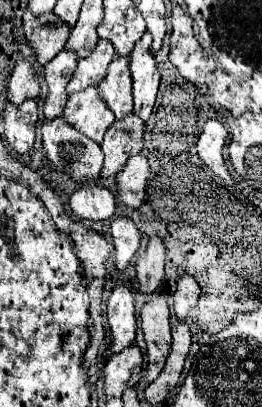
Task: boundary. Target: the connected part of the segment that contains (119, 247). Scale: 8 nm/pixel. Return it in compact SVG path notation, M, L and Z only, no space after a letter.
M123 214L111 222L111 238L113 238L113 246L115 246L113 262L119 270L125 270L125 266L129 264L129 260L133 258L133 254L139 248L141 234L139 234L135 222Z

